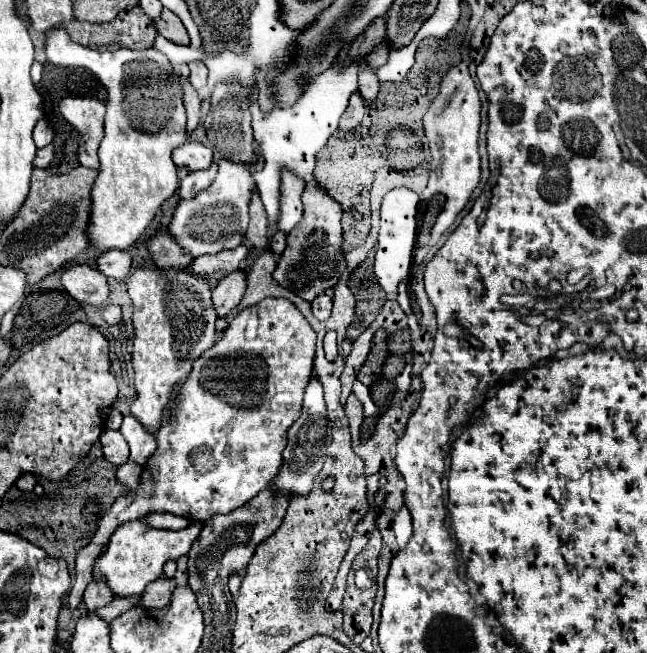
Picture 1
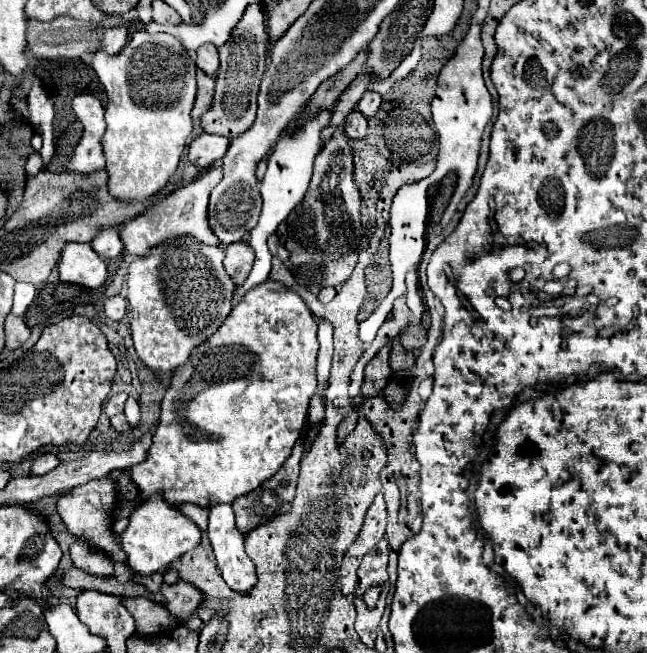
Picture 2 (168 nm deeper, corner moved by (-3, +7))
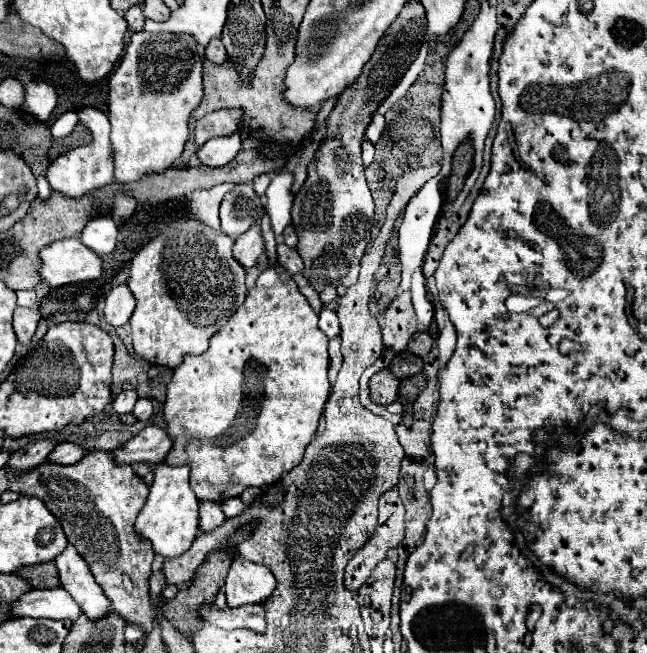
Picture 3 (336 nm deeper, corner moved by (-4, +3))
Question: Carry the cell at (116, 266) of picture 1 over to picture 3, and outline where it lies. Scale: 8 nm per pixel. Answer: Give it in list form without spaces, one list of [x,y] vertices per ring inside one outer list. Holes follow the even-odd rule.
[[[100,216],[100,218],[92,218],[86,224],[80,240],[90,250],[102,256],[102,254],[110,254],[116,248],[116,236],[118,236],[118,228],[114,220],[110,216]]]

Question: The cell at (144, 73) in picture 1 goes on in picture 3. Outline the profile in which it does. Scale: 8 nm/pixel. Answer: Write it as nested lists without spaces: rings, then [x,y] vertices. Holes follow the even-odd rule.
[[[134,32],[132,34],[132,40],[130,44],[126,46],[126,52],[124,52],[124,58],[120,60],[118,68],[110,74],[108,78],[108,118],[110,118],[110,124],[112,124],[112,134],[110,134],[110,140],[112,140],[112,158],[114,158],[114,176],[118,182],[138,182],[142,180],[144,176],[152,176],[152,174],[164,174],[164,170],[168,170],[180,156],[182,156],[182,150],[184,150],[184,144],[188,142],[188,118],[192,114],[192,110],[200,104],[202,100],[202,58],[198,56],[198,46],[196,42],[186,36],[186,34],[150,34],[150,32]]]

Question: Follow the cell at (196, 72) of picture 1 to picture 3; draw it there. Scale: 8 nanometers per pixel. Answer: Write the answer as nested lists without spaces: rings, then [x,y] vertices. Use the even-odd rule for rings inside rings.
[[[216,38],[216,40],[212,40],[212,42],[206,46],[206,58],[208,58],[210,62],[214,62],[214,64],[222,64],[222,62],[228,60],[222,40]]]

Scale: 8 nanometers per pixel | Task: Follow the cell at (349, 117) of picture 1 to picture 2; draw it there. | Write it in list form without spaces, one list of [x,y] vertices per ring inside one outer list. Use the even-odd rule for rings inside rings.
[[[359,112],[349,114],[347,120],[345,120],[345,124],[343,124],[343,128],[345,128],[347,136],[353,138],[353,140],[363,140],[367,136],[367,120],[361,118]]]

